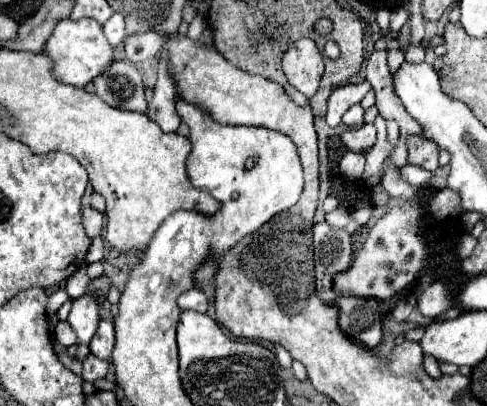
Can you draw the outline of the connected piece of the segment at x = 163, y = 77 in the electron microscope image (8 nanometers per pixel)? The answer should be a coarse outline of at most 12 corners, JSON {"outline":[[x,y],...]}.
{"outline":[[167,54],[159,58],[159,78],[147,116],[163,132],[175,132],[175,86]]}

